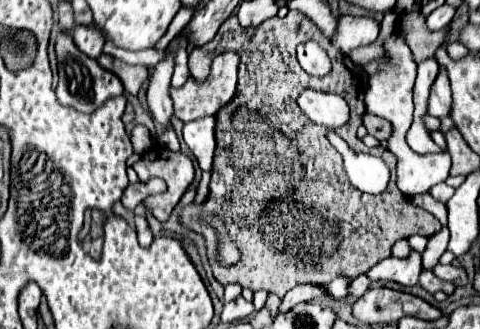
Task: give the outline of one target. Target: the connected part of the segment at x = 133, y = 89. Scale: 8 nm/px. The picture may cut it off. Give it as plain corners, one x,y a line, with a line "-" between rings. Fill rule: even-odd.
101,54
97,58
99,66
113,72
125,86
125,92
127,94
137,94
141,84
145,82
145,76
149,76
147,68
145,66
123,66
123,62
115,62
115,58
107,58
105,54

